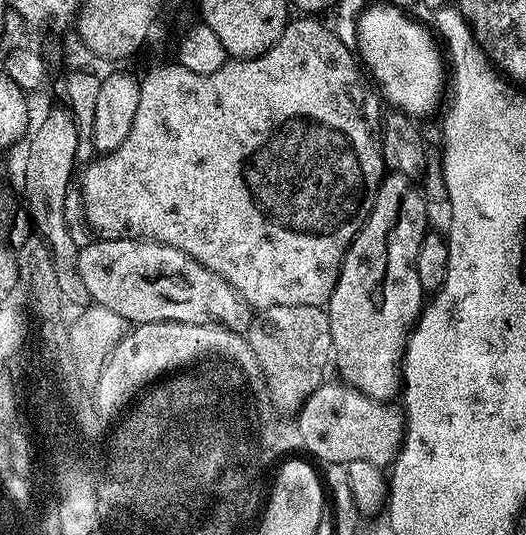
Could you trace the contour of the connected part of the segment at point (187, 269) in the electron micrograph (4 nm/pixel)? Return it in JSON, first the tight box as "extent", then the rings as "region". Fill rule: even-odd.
{"extent":[77,238,236,331],"region":[[[101,238],[99,242],[83,244],[77,263],[92,303],[114,309],[132,325],[166,321],[223,324],[230,331],[236,328],[232,315],[200,311],[200,307],[228,307],[230,285],[185,251],[143,239]]]}

